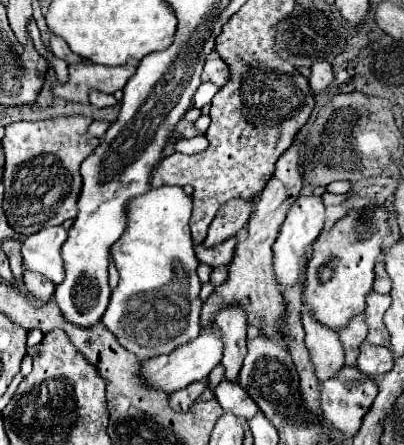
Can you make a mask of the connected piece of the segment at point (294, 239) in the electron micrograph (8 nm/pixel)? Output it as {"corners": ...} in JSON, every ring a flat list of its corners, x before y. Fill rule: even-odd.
{"corners":[[300,195,294,205,290,207,280,233,276,237,276,243,272,245,274,251,274,273,276,273,276,281,280,285,280,289,284,289,286,285,294,285,300,277,300,259,302,257,310,257,312,253,312,243,316,241,316,237,322,231,324,225,324,203,320,195]]}

